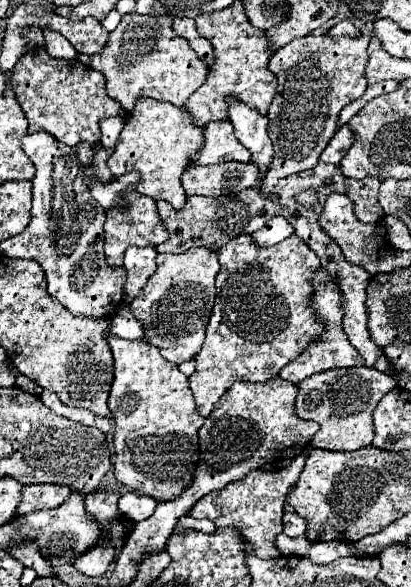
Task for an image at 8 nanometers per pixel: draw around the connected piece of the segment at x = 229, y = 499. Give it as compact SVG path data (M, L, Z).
M298 455L292 459L292 463L284 469L274 471L250 471L244 479L236 483L228 483L228 487L220 491L212 491L212 495L204 495L196 507L188 513L194 519L210 519L216 523L216 527L232 527L244 535L254 547L258 557L262 559L274 559L280 553L276 551L274 537L282 533L282 515L284 515L284 501L286 495L292 491L292 487L298 481L298 475L306 463L306 455Z

